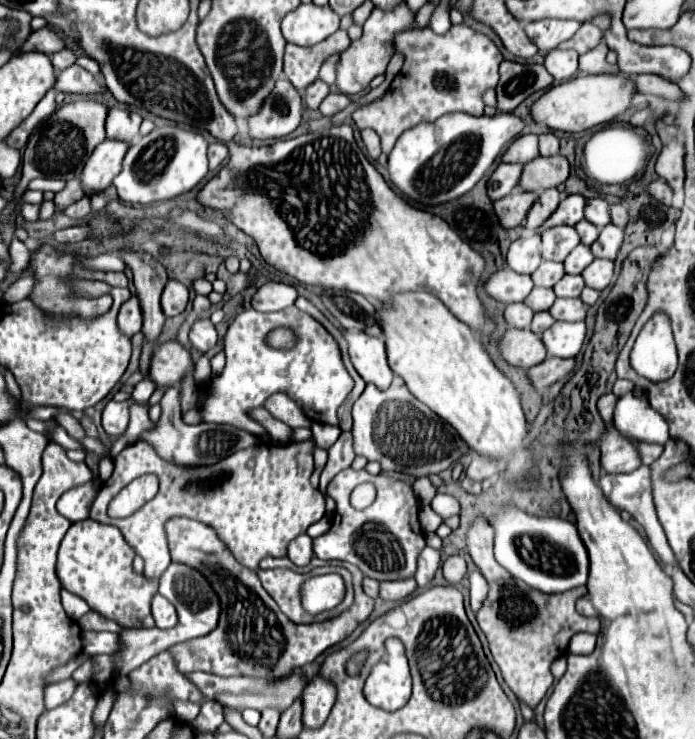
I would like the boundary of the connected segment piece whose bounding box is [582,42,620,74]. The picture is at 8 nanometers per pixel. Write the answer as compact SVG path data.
M598 44L590 52L582 56L582 74L602 74L602 72L620 72L618 66L612 66L606 62L608 48L606 44Z

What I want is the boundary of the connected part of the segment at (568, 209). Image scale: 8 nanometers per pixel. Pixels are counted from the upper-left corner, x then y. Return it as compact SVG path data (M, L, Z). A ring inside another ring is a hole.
M570 194L562 200L562 204L556 208L554 216L550 216L550 220L546 220L546 228L558 226L558 224L568 224L568 226L576 226L582 218L584 218L584 208L586 208L588 200L580 194Z

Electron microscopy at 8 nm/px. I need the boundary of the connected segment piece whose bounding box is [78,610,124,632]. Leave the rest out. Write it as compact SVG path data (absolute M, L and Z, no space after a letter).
M90 610L88 614L84 614L84 616L78 620L78 626L80 626L82 630L96 630L96 632L100 632L100 630L122 632L122 630L124 630L120 624L116 624L114 620L104 618L102 614L98 614L98 612L94 612L94 610Z

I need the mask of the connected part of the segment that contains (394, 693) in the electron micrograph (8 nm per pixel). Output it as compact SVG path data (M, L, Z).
M388 638L386 652L372 668L364 684L366 700L410 700L412 676L404 644L398 638Z

